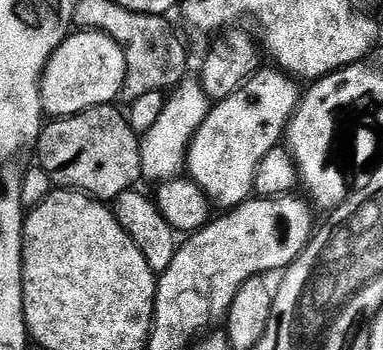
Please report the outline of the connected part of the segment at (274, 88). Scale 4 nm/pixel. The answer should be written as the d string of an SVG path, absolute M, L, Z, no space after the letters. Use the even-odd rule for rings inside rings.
M258 70L246 80L235 94L226 100L218 100L209 109L206 120L199 126L196 135L189 144L187 172L194 184L205 191L212 201L222 204L222 209L232 210L239 204L245 203L254 195L257 183L257 167L261 165L263 157L282 143L289 127L293 113L301 102L302 89L297 89L298 81L293 76L281 70L265 72Z

